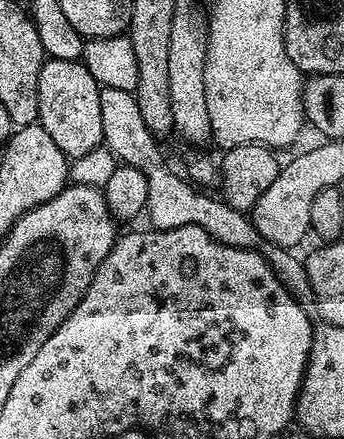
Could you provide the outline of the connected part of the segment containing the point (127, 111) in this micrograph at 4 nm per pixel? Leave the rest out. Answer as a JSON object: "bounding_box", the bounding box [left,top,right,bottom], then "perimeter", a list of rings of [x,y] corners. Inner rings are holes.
{"bounding_box":[99,88,263,249],"perimeter":[[[101,88],[99,111],[102,112],[102,142],[122,164],[135,166],[147,179],[145,217],[157,230],[174,230],[175,227],[201,226],[217,242],[240,249],[260,248],[263,239],[246,212],[235,209],[222,198],[205,195],[182,174],[177,175],[165,164],[165,157],[157,145],[156,136],[150,131],[140,114],[134,92]]]}

